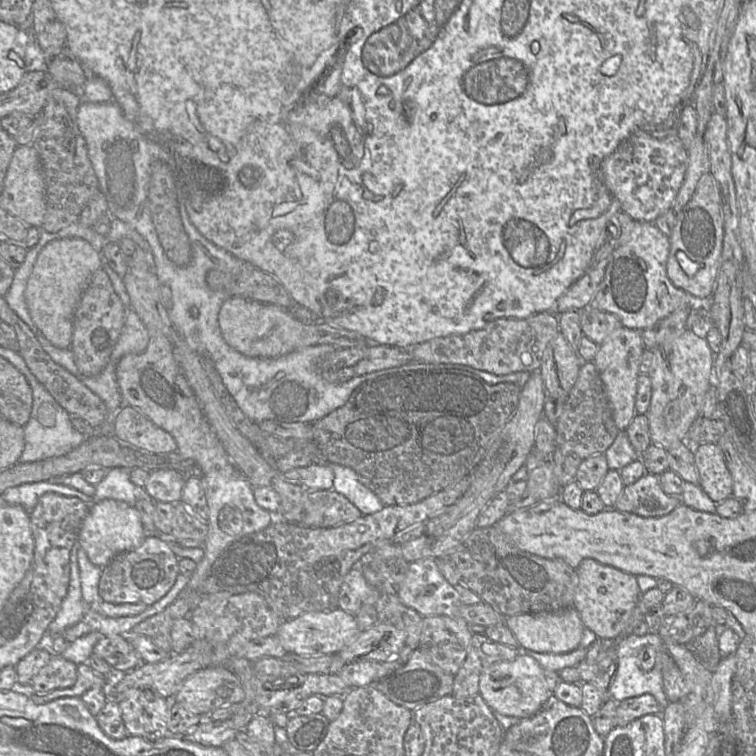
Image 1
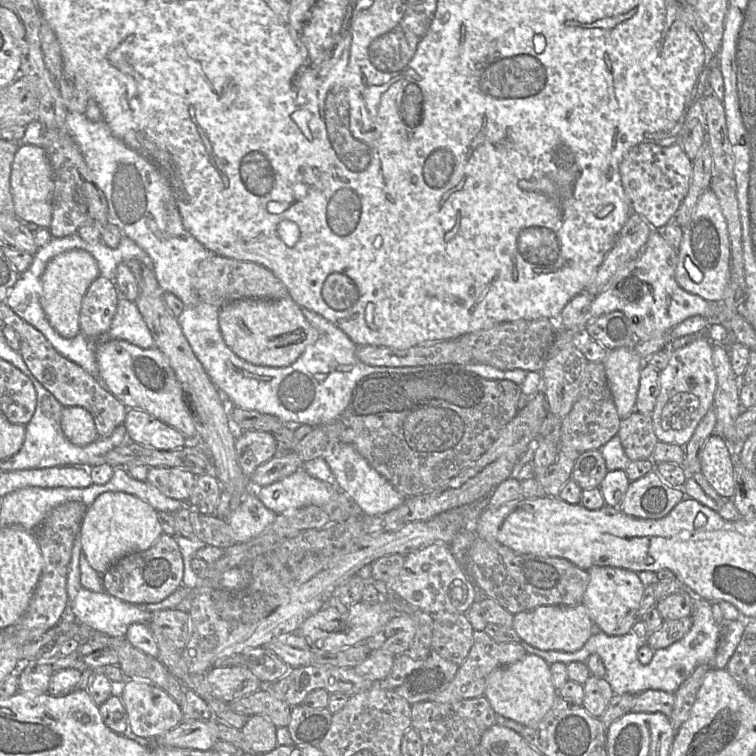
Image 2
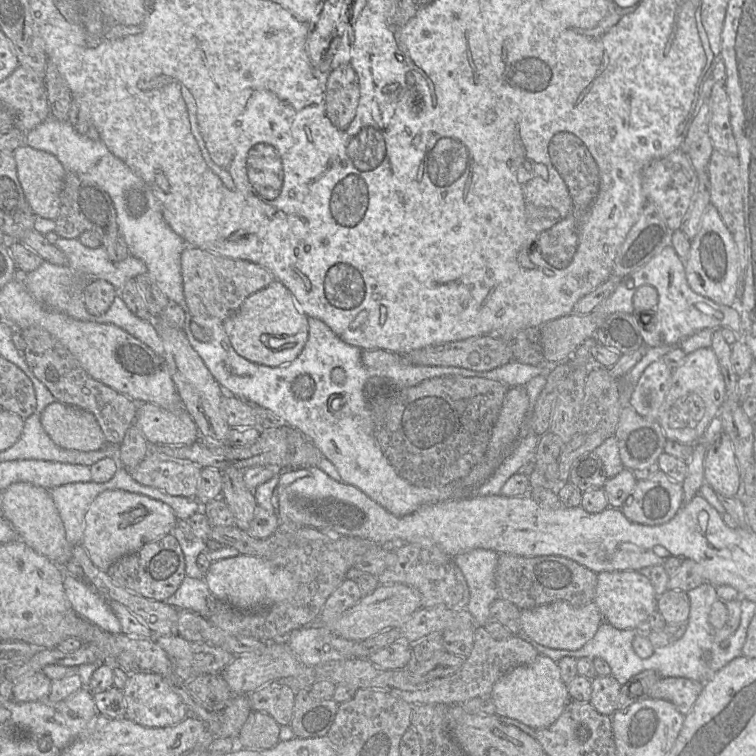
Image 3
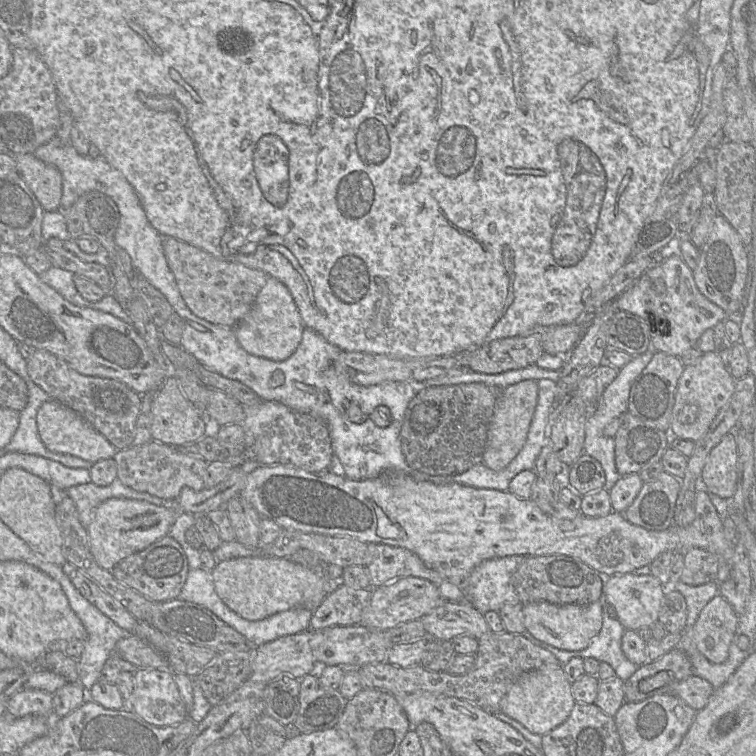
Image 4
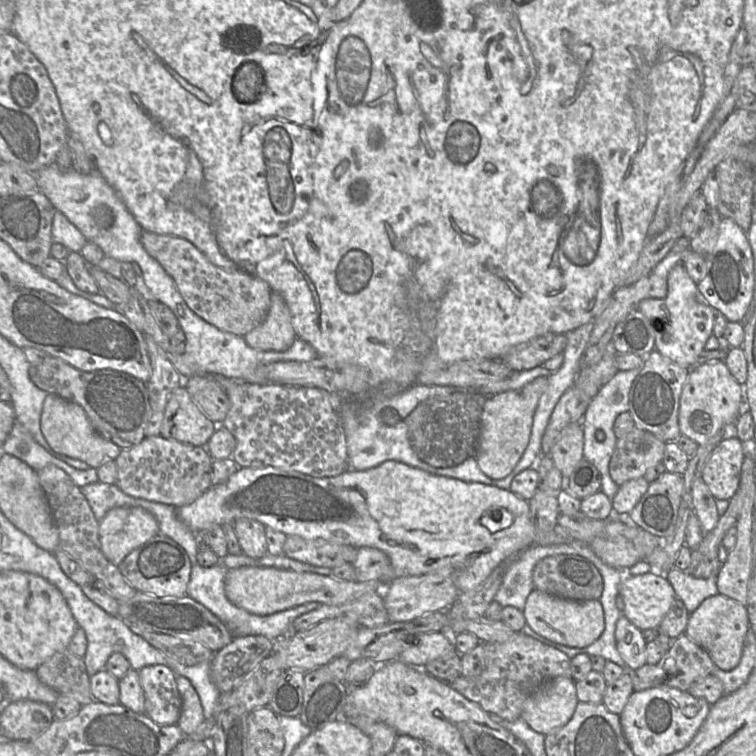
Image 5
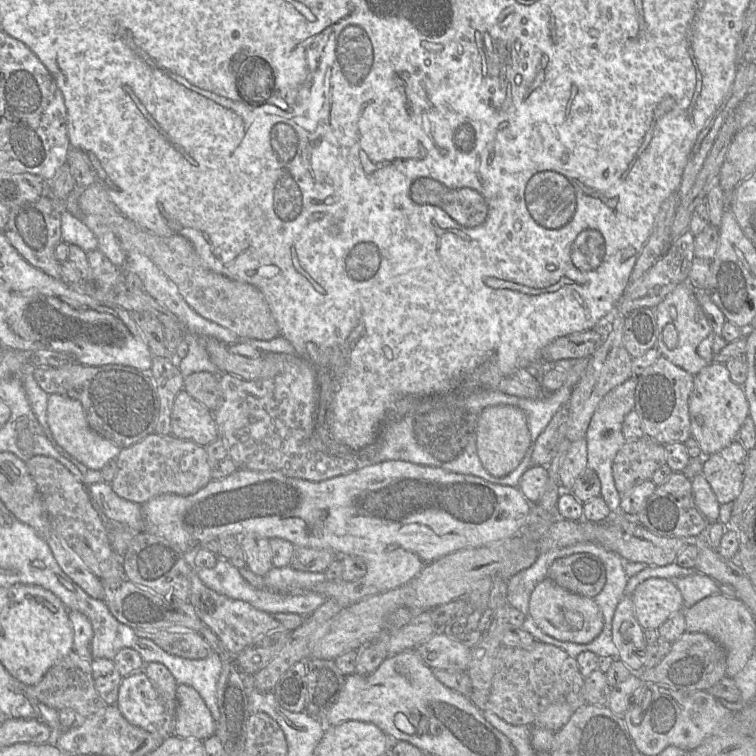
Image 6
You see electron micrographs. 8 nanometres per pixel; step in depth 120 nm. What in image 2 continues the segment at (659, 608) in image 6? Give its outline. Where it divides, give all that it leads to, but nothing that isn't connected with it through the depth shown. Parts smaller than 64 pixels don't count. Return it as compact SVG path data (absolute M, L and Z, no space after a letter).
M592 566L586 570L589 583L582 604L587 608L592 622L607 635L620 636L629 633L637 621L637 610L645 590L638 574L610 566Z

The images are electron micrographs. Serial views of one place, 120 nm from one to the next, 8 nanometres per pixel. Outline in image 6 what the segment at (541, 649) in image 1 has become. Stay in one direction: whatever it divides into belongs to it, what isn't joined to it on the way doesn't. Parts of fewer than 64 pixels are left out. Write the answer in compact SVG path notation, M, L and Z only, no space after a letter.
M549 578L537 584L530 596L529 615L547 635L562 641L588 644L603 629L603 614L594 599L572 593Z

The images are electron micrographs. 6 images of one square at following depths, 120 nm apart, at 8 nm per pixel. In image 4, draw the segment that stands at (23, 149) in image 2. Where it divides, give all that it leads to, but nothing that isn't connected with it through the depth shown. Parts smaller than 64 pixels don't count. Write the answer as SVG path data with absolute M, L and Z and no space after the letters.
M32 153L15 155L17 170L46 212L57 211L62 196L59 169L45 163Z

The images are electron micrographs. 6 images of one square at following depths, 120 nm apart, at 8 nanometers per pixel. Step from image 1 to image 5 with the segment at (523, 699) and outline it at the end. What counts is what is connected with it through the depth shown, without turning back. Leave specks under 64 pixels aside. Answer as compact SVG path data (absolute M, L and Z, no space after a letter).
M559 676L546 681L525 700L520 718L546 736L570 721L578 702L575 681Z

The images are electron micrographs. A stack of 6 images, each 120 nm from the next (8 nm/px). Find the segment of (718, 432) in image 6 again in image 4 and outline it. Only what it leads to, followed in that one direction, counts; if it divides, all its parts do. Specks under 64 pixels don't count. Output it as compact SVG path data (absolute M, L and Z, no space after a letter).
M715 351L703 353L698 363L684 367L675 392L670 426L671 437L698 441L730 400L735 390L735 383L736 380Z

